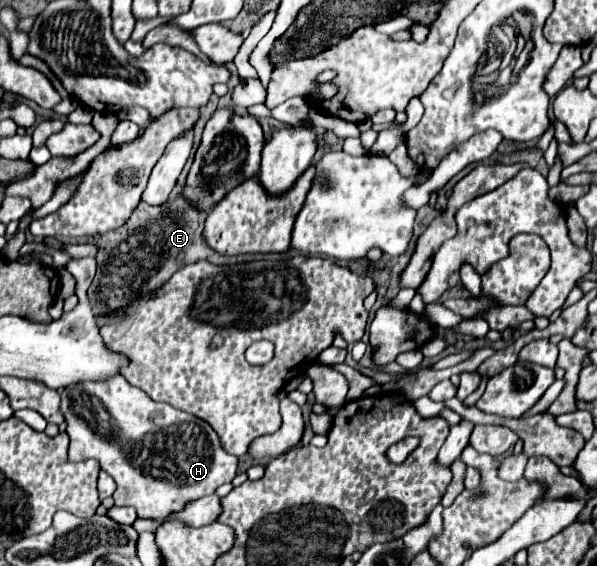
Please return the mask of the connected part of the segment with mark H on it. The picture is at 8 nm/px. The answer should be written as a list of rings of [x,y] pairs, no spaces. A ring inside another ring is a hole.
[[[122,376],[76,382],[66,386],[60,396],[62,396],[60,412],[64,414],[66,434],[70,436],[68,458],[98,460],[100,468],[108,472],[118,486],[113,494],[114,504],[119,507],[135,508],[138,518],[162,522],[170,514],[184,510],[188,502],[214,494],[214,490],[220,484],[232,482],[232,478],[236,476],[238,458],[222,450],[216,432],[206,422],[200,422],[200,418],[180,412],[168,404],[150,402],[150,398],[144,392],[136,390],[136,386],[128,384]]]

